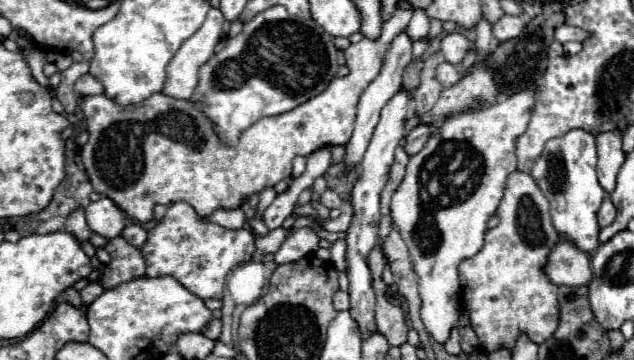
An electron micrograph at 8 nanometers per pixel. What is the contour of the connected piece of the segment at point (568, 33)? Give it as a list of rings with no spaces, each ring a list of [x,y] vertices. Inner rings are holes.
[[[561,25],[557,31],[555,31],[555,37],[557,41],[565,43],[565,41],[585,41],[591,37],[589,31],[581,29],[581,27],[573,27],[573,25]]]

